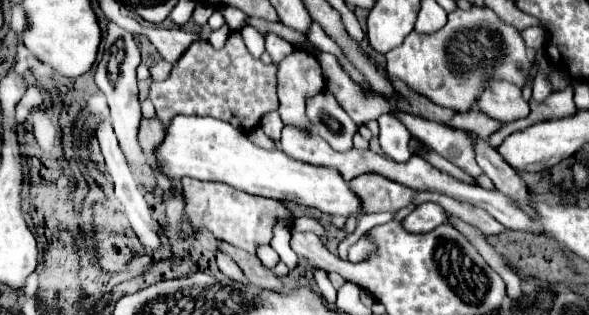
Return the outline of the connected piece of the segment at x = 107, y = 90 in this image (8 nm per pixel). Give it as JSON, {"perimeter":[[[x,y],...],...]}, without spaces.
{"perimeter":[[[107,21],[105,23],[105,49],[103,49],[103,59],[97,65],[97,73],[95,73],[95,83],[97,87],[105,93],[109,109],[111,109],[111,119],[113,119],[113,129],[115,135],[119,139],[119,145],[127,157],[127,161],[131,163],[131,167],[141,175],[143,187],[147,191],[155,189],[155,173],[149,167],[139,143],[137,143],[137,127],[141,121],[141,107],[139,107],[139,99],[137,99],[137,77],[135,77],[135,69],[141,63],[141,55],[139,55],[139,47],[133,39],[131,33],[127,33],[125,29],[117,27],[115,23]]]}

